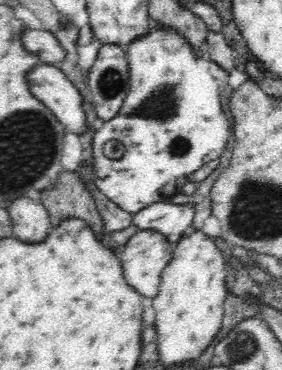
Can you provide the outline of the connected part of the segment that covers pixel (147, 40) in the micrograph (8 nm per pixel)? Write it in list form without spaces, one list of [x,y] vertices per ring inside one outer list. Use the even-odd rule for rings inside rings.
[[[152,20],[147,29],[124,44],[129,69],[129,91],[122,109],[110,120],[102,123],[95,134],[93,181],[111,201],[128,212],[136,214],[149,204],[170,201],[180,193],[182,185],[204,164],[221,156],[232,136],[232,122],[226,116],[220,100],[220,84],[214,78],[208,62],[198,58],[193,44],[184,33],[168,23]],[[109,140],[121,141],[126,151],[119,159],[110,159],[104,154]]]

